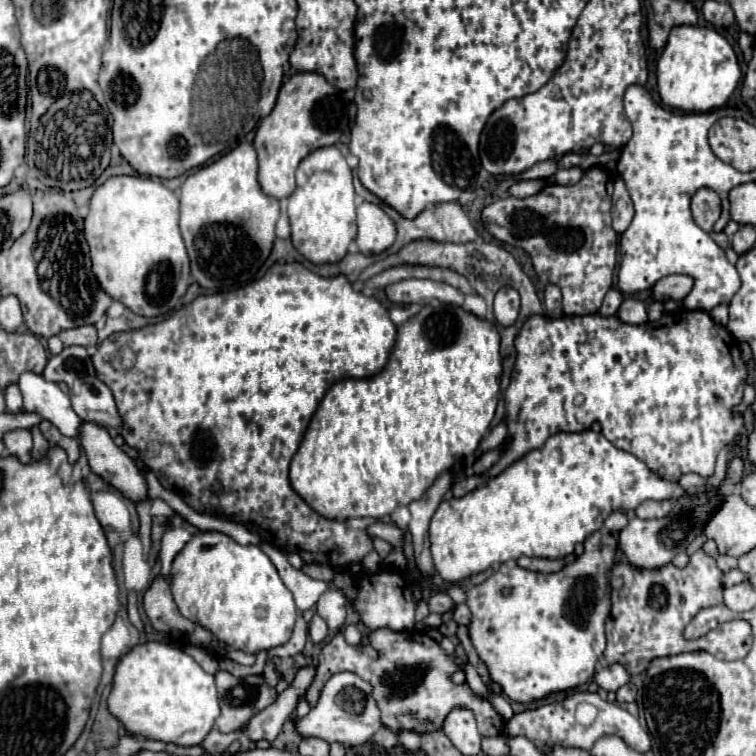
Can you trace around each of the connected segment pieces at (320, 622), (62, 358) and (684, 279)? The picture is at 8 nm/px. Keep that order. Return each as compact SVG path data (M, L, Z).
M315 614L315 616L311 618L311 622L309 622L309 638L311 638L315 644L319 644L319 642L323 642L323 640L327 638L327 634L329 634L329 630L327 630L325 620Z
M65 346L59 354L51 356L45 370L43 370L43 376L51 382L65 382L69 386L69 396L71 396L71 402L73 402L73 410L77 412L77 400L83 398L85 406L81 410L81 418L83 420L89 420L89 422L95 422L99 426L105 426L105 428L117 428L121 424L121 418L117 414L117 408L115 408L115 400L113 400L113 394L111 390L95 376L95 368L93 368L93 362L91 362L91 356L87 354L87 350L83 346Z
M671 274L657 280L651 288L651 294L653 294L653 300L657 302L667 302L667 300L681 302L691 288L693 288L693 278L683 274Z

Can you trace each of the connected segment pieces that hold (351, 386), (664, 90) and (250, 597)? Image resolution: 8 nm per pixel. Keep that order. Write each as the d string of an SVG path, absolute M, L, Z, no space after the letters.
M435 302L421 308L421 312L407 320L403 326L397 328L397 342L389 356L389 362L385 368L363 380L341 380L337 382L321 400L317 412L311 418L311 424L305 432L305 438L295 452L291 466L289 466L289 480L293 490L321 516L333 518L333 520L349 520L349 518L383 518L389 516L397 506L407 506L413 500L419 500L425 490L435 482L439 474L443 474L447 468L451 468L459 458L469 458L475 450L483 434L489 430L489 424L493 420L495 408L497 408L497 394L499 394L499 378L501 378L501 354L499 354L499 332L493 322L481 320L473 316L471 312L465 312L459 306Z
M675 26L657 61L657 91L663 104L683 112L709 112L721 108L735 92L741 68L729 42L713 28Z
M199 532L185 544L185 548L173 560L171 590L179 612L185 618L191 618L193 622L213 632L221 642L225 642L227 648L257 654L259 650L281 646L291 638L297 614L293 596L281 582L277 568L273 566L269 556L259 546L237 544L233 538L221 532Z

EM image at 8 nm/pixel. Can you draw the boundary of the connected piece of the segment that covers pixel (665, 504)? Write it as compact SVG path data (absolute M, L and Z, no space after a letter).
M647 500L635 508L635 516L639 516L639 518L663 518L669 514L669 510L671 510L669 500L659 500L659 502Z

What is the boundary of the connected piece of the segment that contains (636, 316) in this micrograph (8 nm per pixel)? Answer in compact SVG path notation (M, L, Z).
M625 298L617 310L617 318L625 324L645 324L647 322L647 312L645 312L645 306L643 302L635 300L635 298Z

